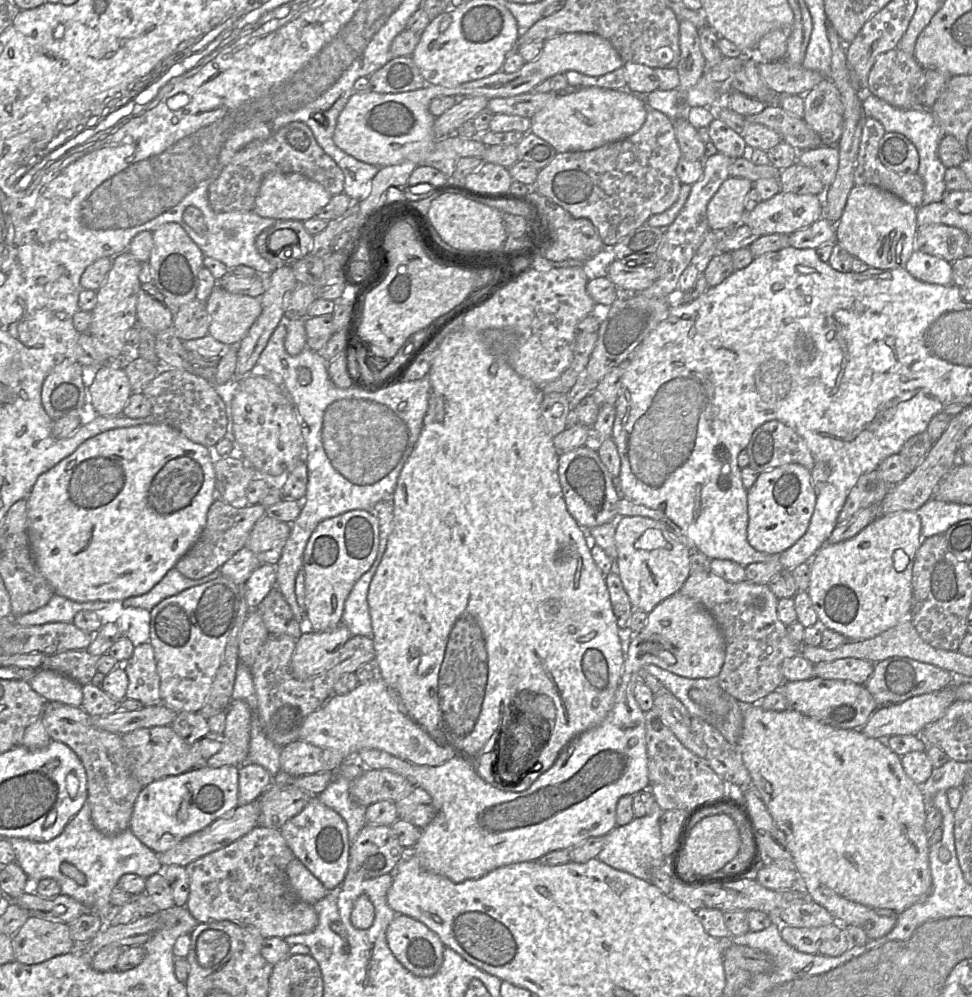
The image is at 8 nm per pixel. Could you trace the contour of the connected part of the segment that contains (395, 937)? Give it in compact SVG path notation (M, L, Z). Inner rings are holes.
M397 914L387 927L386 940L395 958L416 976L433 976L441 967L444 945L420 921Z

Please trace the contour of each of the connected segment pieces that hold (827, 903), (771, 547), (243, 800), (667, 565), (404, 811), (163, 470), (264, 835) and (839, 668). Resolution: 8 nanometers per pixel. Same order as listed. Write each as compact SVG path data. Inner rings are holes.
M753 704L745 707L741 736L735 748L749 771L753 788L766 805L777 827L785 834L787 847L799 876L799 885L811 900L830 912L835 922L857 926L866 933L869 940L878 939L894 928L902 912L929 894L932 877L929 841L925 829L926 811L921 787L908 777L902 767L900 756L894 753L885 741L867 737L859 729L832 727L792 708L770 711L764 710L759 704Z
M790 463L759 473L747 491L747 541L759 552L781 554L806 532L812 517L816 492L811 484L811 471Z
M246 762L239 766L238 805L245 806L259 799L272 782L272 776L260 765Z
M624 516L617 518L615 526L617 558L614 570L633 608L649 614L659 603L679 592L690 575L691 551L671 536L660 520Z
M415 787L407 796L395 801L399 819L416 827L424 828L435 816L431 796L422 788Z
M143 424L115 428L83 442L71 455L41 474L27 497L27 532L34 561L54 590L75 602L123 601L149 592L166 573L198 541L206 525L207 513L217 498L213 450L194 443L172 427L162 424Z
M254 827L230 845L211 852L185 866L189 876L190 893L186 908L198 923L231 921L259 931L263 938L286 938L312 932L318 923L314 906L300 901L292 892L286 868L294 854L280 830Z
M841 658L814 664L814 676L851 681L863 685L874 671L874 663L857 658Z

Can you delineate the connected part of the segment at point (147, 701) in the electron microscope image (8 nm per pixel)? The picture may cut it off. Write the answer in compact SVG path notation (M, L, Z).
M150 642L136 646L127 662L118 662L118 666L123 666L128 676L126 698L138 700L144 706L162 704L160 677Z

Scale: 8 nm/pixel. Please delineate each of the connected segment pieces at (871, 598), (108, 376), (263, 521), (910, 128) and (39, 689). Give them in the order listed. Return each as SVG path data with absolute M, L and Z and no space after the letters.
M899 511L892 514L880 515L857 535L848 540L835 544L826 543L823 547L821 547L810 560L811 577L807 590L821 628L835 631L846 637L849 641L866 640L887 631L888 629L902 622L904 619L908 618L912 609L913 564L917 550L920 547L922 540L923 537L921 535L921 520L916 511Z
M100 367L88 388L89 402L96 413L104 417L122 415L132 392L122 367Z
M264 515L255 523L245 546L255 554L260 564L275 566L290 535L291 526Z
M870 91L860 92L861 107L865 117L872 117L878 120L885 132L898 132L907 137L916 147L919 155L919 166L917 174L924 184L924 195L922 204L940 202L947 192L944 183L946 167L942 164L938 156L938 146L944 137L944 132L932 117L930 109L901 109L881 100Z
M40 670L28 683L47 702L81 707L82 686L67 676L50 670Z

